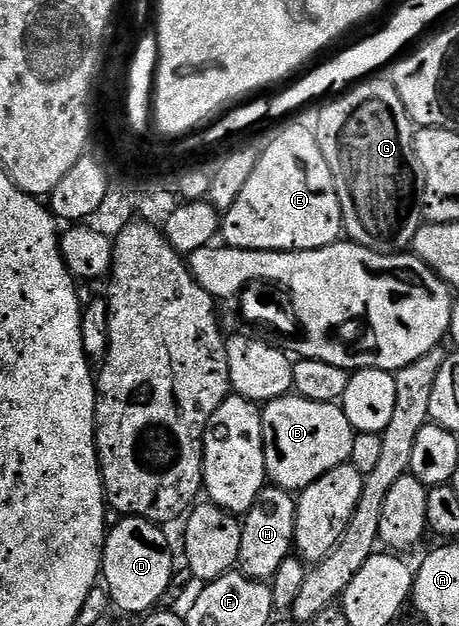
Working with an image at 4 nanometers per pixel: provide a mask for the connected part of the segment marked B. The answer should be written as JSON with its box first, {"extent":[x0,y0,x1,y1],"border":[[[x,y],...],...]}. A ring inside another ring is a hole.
{"extent":[261,393,355,492],"border":[[[289,393],[261,407],[264,460],[269,481],[282,490],[301,492],[332,468],[345,466],[352,456],[355,431],[341,405],[317,402]]]}

